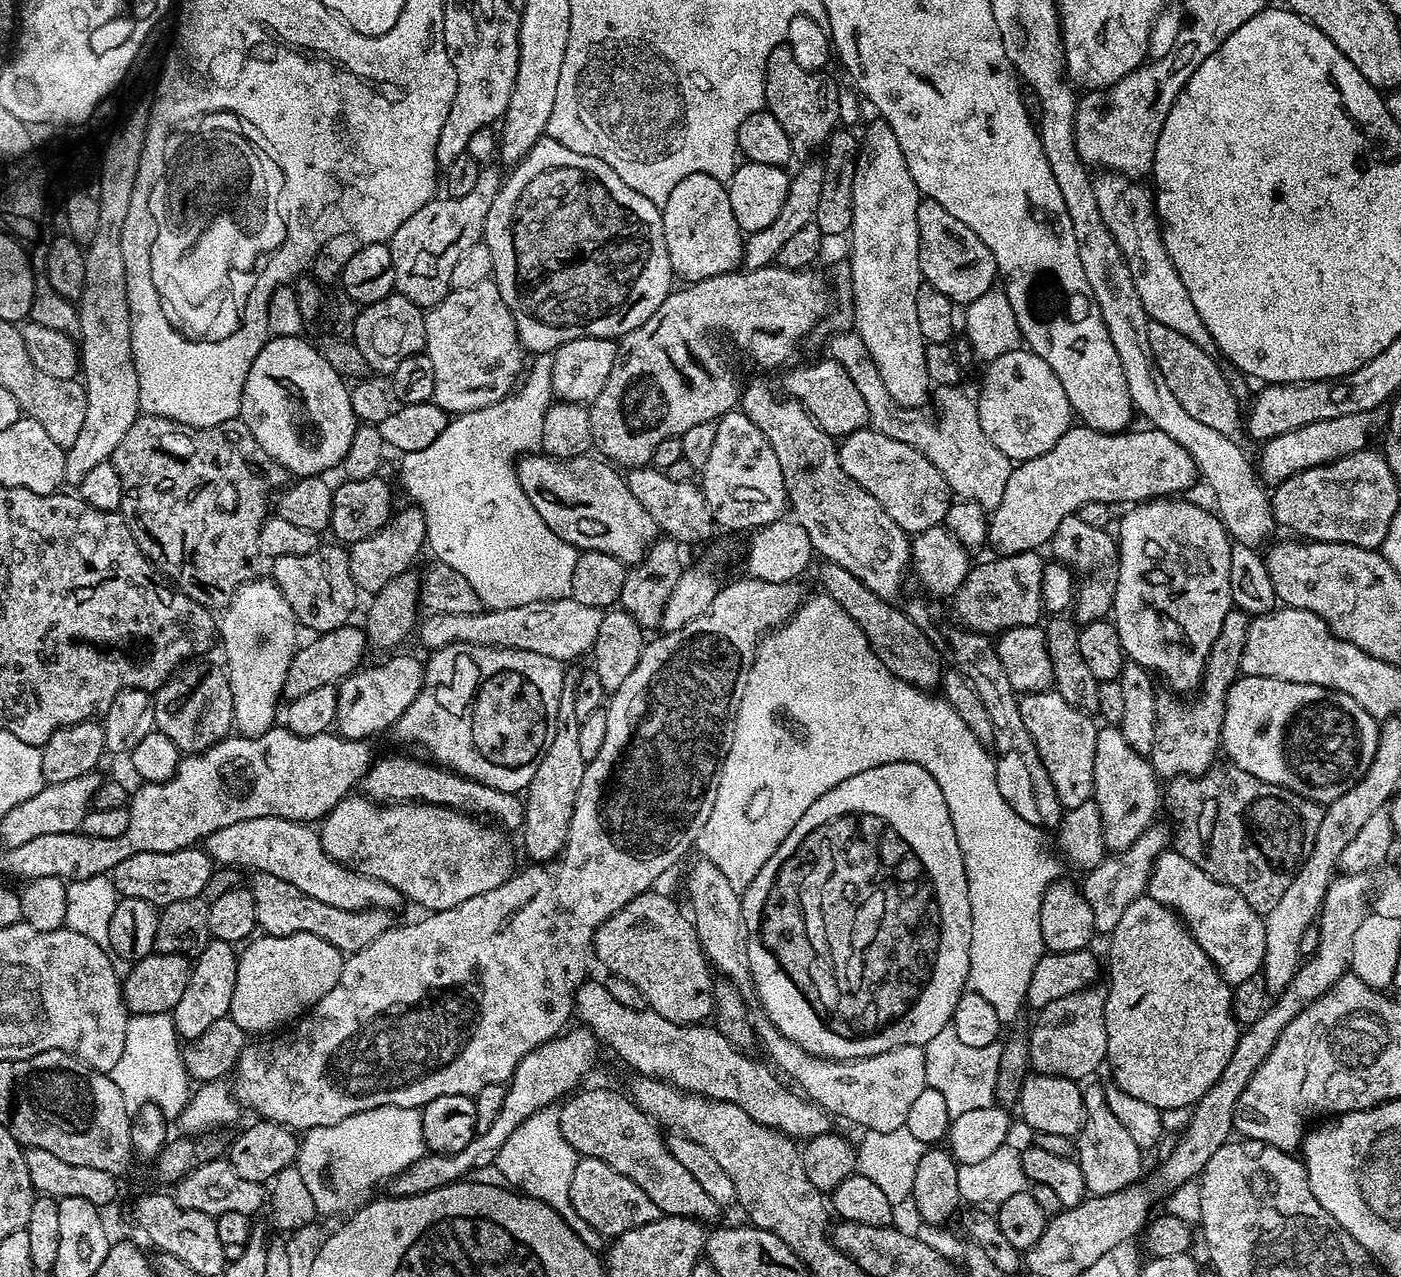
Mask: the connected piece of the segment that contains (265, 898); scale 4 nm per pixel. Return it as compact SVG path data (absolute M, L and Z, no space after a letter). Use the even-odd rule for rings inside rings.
M264 892L256 896L256 922L261 929L264 927L263 931L267 935L286 936L305 932L325 940L340 949L344 954L351 954L382 935L390 926L390 920L384 913L387 911L384 910L347 912L341 908L334 908L329 904L315 901L312 898L288 894L284 892Z

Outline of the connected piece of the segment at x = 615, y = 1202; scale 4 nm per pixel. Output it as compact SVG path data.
M586 1156L578 1160L566 1196L572 1203L575 1219L585 1220L594 1231L607 1238L618 1237L631 1228L642 1228L658 1218L654 1202L650 1202L646 1190L598 1158Z

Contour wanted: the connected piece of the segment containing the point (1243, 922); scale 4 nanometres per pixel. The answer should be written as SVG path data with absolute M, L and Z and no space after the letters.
M1161 855L1158 860L1160 866L1154 870L1156 880L1160 883L1159 895L1181 917L1187 918L1188 931L1196 937L1212 963L1229 981L1253 979L1261 971L1263 962L1265 921L1260 916L1256 917L1255 910L1230 885L1215 880L1200 868L1179 872L1175 858L1170 855Z

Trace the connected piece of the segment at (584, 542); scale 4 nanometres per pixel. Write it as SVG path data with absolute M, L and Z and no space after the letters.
M524 454L517 459L516 477L526 494L530 498L530 506L538 512L542 522L551 530L559 540L569 544L580 552L601 552L610 554L616 560L621 560L625 566L640 563L644 556L651 551L653 544L658 539L658 529L654 518L646 514L642 502L630 494L630 486L623 475L619 476L617 469L611 463L603 459L587 460L580 456L577 460L573 458L553 458L550 455L537 454L528 456Z

